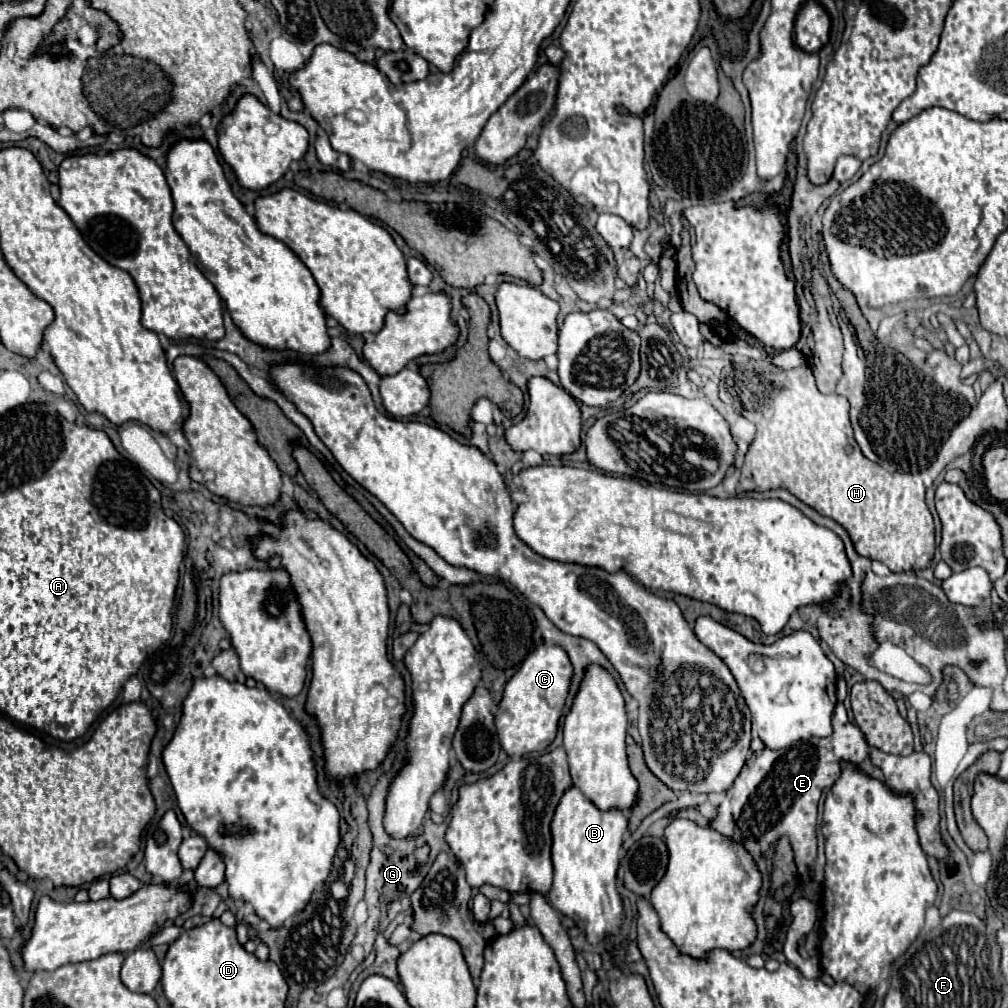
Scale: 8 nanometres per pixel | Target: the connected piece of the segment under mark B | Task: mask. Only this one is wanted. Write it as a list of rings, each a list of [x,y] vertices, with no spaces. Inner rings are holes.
[[[571,787],[561,797],[553,815],[553,887],[549,891],[549,903],[561,915],[575,919],[575,925],[587,933],[589,943],[599,943],[605,935],[617,935],[623,923],[623,897],[617,891],[615,877],[619,867],[619,851],[623,845],[623,833],[627,829],[627,817],[619,809],[597,809],[577,787]]]

